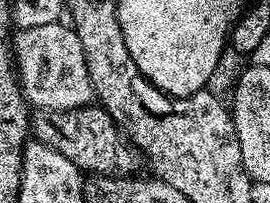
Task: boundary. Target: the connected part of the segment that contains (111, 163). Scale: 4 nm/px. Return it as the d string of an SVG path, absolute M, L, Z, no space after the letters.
M89 105L84 109L72 109L66 113L38 109L30 116L29 127L32 140L47 143L47 147L59 151L59 155L67 155L67 159L71 159L71 163L75 163L75 167L80 169L82 174L128 177L142 172L141 152L127 140L111 119L111 115L103 108Z

